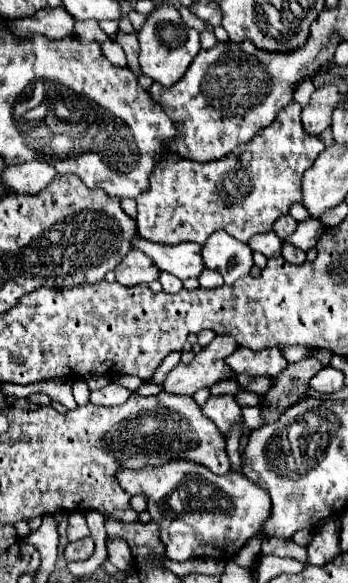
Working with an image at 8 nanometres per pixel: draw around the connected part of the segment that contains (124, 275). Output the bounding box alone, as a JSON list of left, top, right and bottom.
[115,249,161,287]

